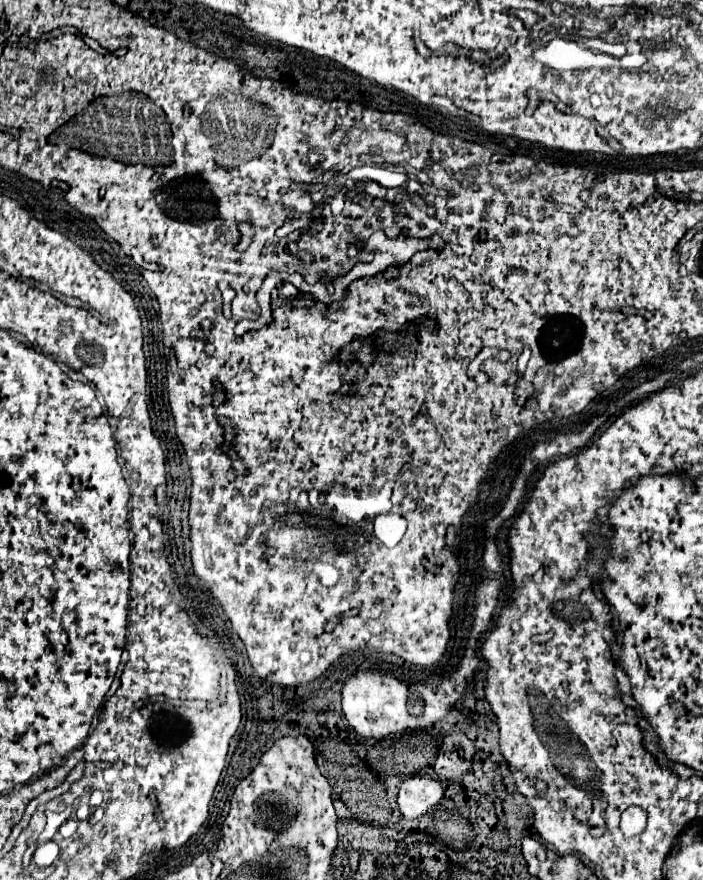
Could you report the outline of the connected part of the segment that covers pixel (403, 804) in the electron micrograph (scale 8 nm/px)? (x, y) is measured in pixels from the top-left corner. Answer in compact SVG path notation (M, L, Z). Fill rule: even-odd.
M416 773L398 787L398 807L406 819L422 819L432 813L444 797L444 787L428 773Z

